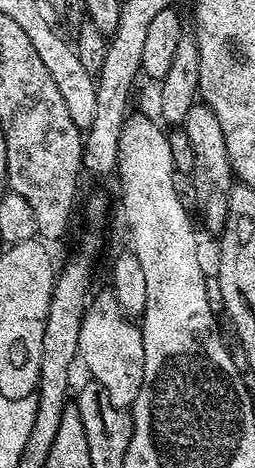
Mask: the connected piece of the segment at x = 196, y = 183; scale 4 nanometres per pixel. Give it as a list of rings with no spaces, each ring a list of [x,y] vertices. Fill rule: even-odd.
[[[198,104],[187,112],[183,129],[191,139],[191,152],[195,156],[195,164],[191,181],[193,181],[193,194],[197,197],[197,210],[201,213],[200,225],[213,233],[213,236],[220,235],[227,220],[227,196],[235,185],[233,169],[227,156],[227,144],[223,141],[223,132],[219,129],[219,120],[215,112],[204,104]]]

